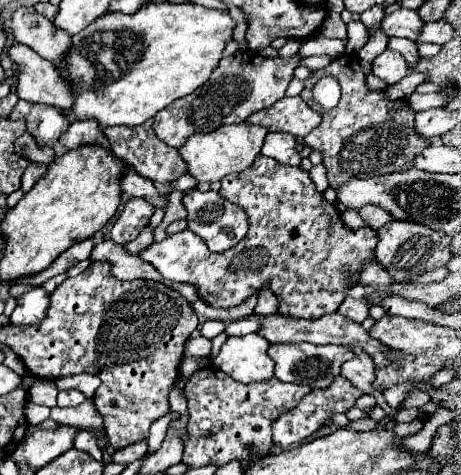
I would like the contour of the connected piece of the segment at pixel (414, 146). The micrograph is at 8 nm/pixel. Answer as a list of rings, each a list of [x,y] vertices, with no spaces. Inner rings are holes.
[[[344,53],[332,59],[332,63],[322,71],[334,75],[340,81],[342,97],[340,103],[330,111],[322,109],[316,103],[310,103],[322,115],[322,123],[312,129],[302,141],[312,151],[322,153],[322,165],[328,169],[330,187],[340,189],[354,177],[364,179],[410,169],[412,155],[420,153],[420,149],[424,149],[424,145],[428,145],[430,141],[420,141],[420,137],[412,133],[414,111],[410,111],[408,101],[388,101],[382,91],[370,91],[364,85],[364,71],[356,55]]]

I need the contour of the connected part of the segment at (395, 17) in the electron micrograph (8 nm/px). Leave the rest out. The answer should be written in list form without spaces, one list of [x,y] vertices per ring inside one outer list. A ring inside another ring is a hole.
[[[400,7],[400,9],[384,15],[384,19],[380,23],[380,31],[386,33],[388,37],[406,37],[406,39],[416,41],[422,25],[424,25],[424,21],[420,19],[418,11]]]

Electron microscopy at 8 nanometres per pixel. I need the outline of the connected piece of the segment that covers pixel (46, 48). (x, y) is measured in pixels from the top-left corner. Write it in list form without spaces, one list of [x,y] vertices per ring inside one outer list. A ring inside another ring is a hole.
[[[18,7],[12,13],[10,31],[14,41],[30,45],[30,49],[48,61],[56,61],[56,57],[60,57],[60,53],[70,45],[68,33],[56,29],[40,13],[30,13],[30,7]]]

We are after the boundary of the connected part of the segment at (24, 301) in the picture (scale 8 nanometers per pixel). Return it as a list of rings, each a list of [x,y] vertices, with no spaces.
[[[42,287],[26,291],[24,295],[18,297],[18,307],[10,317],[10,323],[18,327],[38,325],[40,321],[44,321],[48,305],[50,305],[50,297]]]

